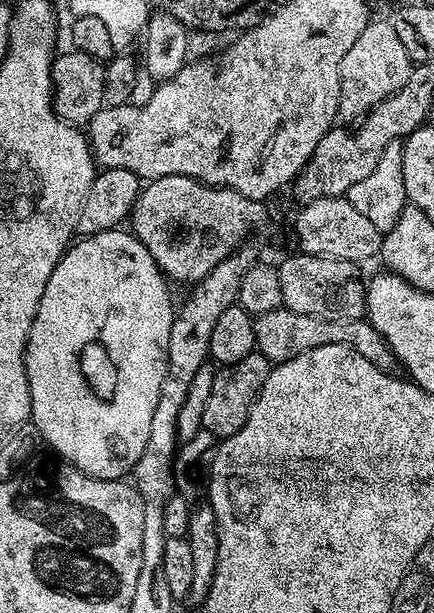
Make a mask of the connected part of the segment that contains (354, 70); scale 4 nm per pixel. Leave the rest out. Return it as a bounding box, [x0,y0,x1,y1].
[339,20,411,123]

